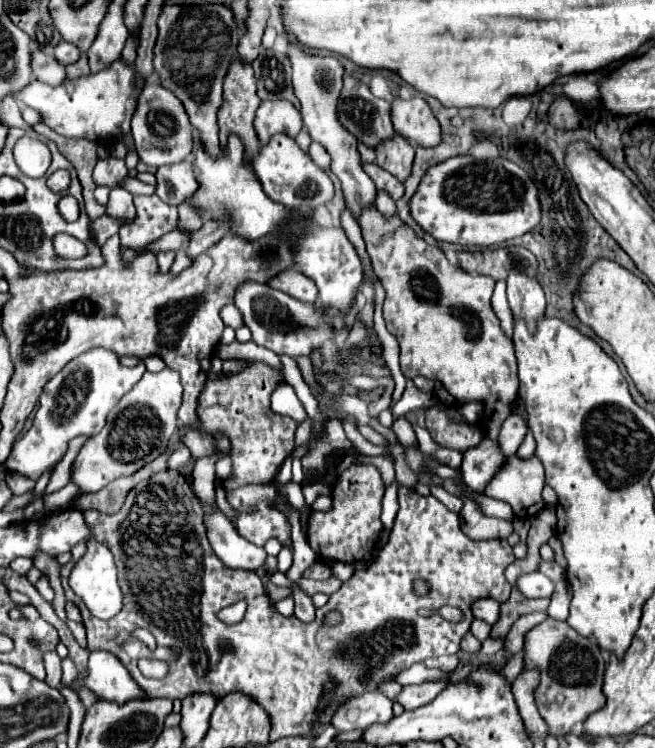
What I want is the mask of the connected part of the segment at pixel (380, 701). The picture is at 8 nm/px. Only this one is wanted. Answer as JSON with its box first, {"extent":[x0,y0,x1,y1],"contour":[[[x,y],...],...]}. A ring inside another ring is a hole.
{"extent":[330,692,392,732],"contour":[[[366,692],[356,698],[346,698],[332,714],[330,726],[334,726],[338,732],[364,730],[372,724],[388,722],[392,716],[390,698],[380,692]]]}

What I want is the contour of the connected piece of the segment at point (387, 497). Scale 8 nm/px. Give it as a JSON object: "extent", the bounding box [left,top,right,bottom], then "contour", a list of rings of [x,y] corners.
{"extent":[381,482,398,530],"contour":[[[398,482],[388,486],[388,490],[384,494],[384,508],[382,508],[381,514],[384,530],[390,530],[393,527],[398,512],[398,496],[396,496],[396,492],[398,492]]]}

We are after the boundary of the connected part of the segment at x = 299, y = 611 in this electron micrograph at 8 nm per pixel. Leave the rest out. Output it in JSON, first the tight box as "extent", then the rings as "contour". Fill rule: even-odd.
{"extent":[294,588,316,622],"contour":[[[294,588],[294,602],[296,602],[294,616],[296,616],[300,622],[312,622],[316,608],[314,608],[310,596],[306,596],[300,588]]]}

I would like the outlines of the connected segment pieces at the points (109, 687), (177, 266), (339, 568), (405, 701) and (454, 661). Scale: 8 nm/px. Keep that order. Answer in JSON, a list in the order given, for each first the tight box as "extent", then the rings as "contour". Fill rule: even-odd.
[{"extent":[86,650,146,702],"contour":[[[104,650],[90,652],[86,686],[100,700],[128,702],[128,700],[146,698],[146,694],[138,688],[138,684],[132,680],[132,676],[122,666],[122,662],[114,654]]]},{"extent":[170,250,190,274],"contour":[[[178,250],[176,260],[174,260],[174,264],[172,264],[170,272],[172,272],[172,274],[180,274],[180,272],[182,272],[182,270],[186,270],[188,266],[190,266],[190,258],[184,254],[184,250]]]},{"extent":[332,562,354,580],"contour":[[[332,562],[332,576],[338,580],[348,580],[354,574],[354,566],[352,564],[344,564],[344,562]]]},{"extent":[396,682,446,710],"contour":[[[426,682],[420,686],[404,686],[402,692],[396,696],[396,702],[404,706],[404,710],[416,710],[418,706],[424,706],[428,702],[432,702],[440,690],[446,688],[438,682]]]},{"extent":[423,654,460,672],"contour":[[[454,654],[445,656],[445,658],[428,658],[423,662],[423,664],[428,668],[440,668],[442,670],[451,672],[457,668],[460,661],[458,660],[456,654]]]}]

